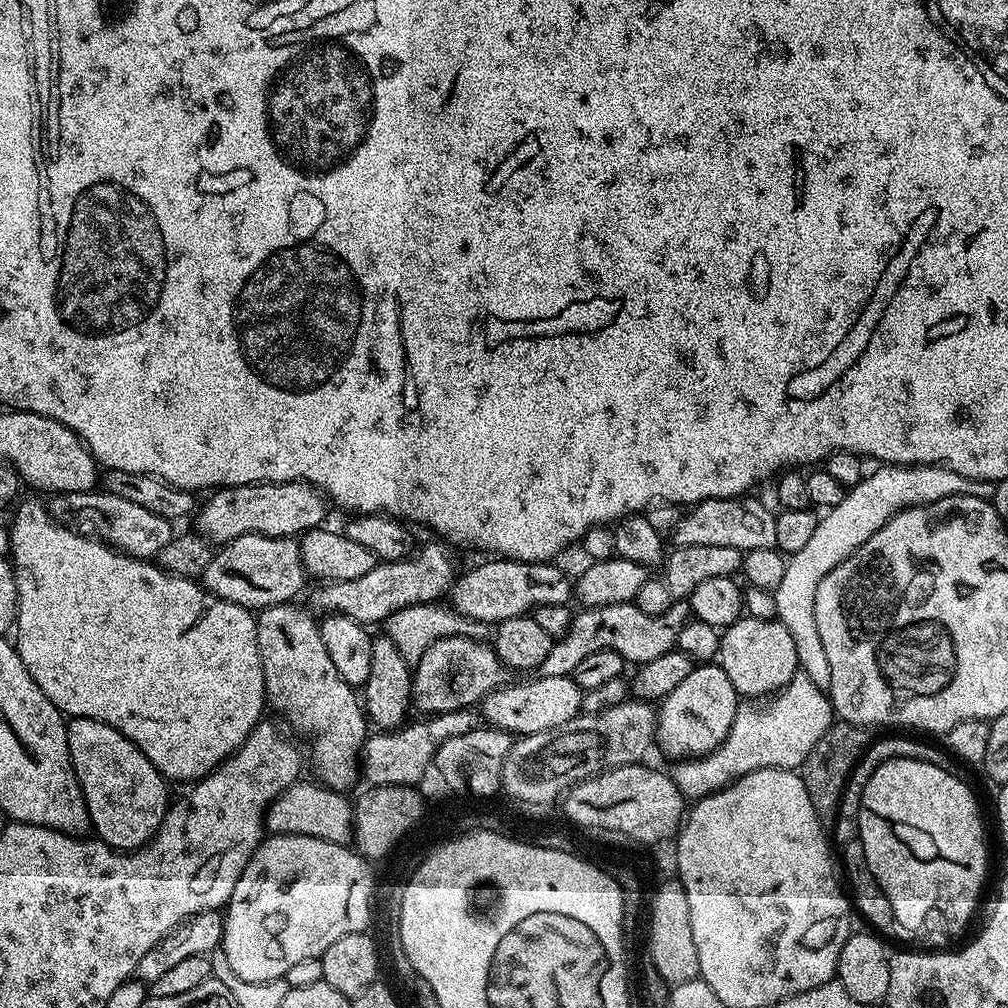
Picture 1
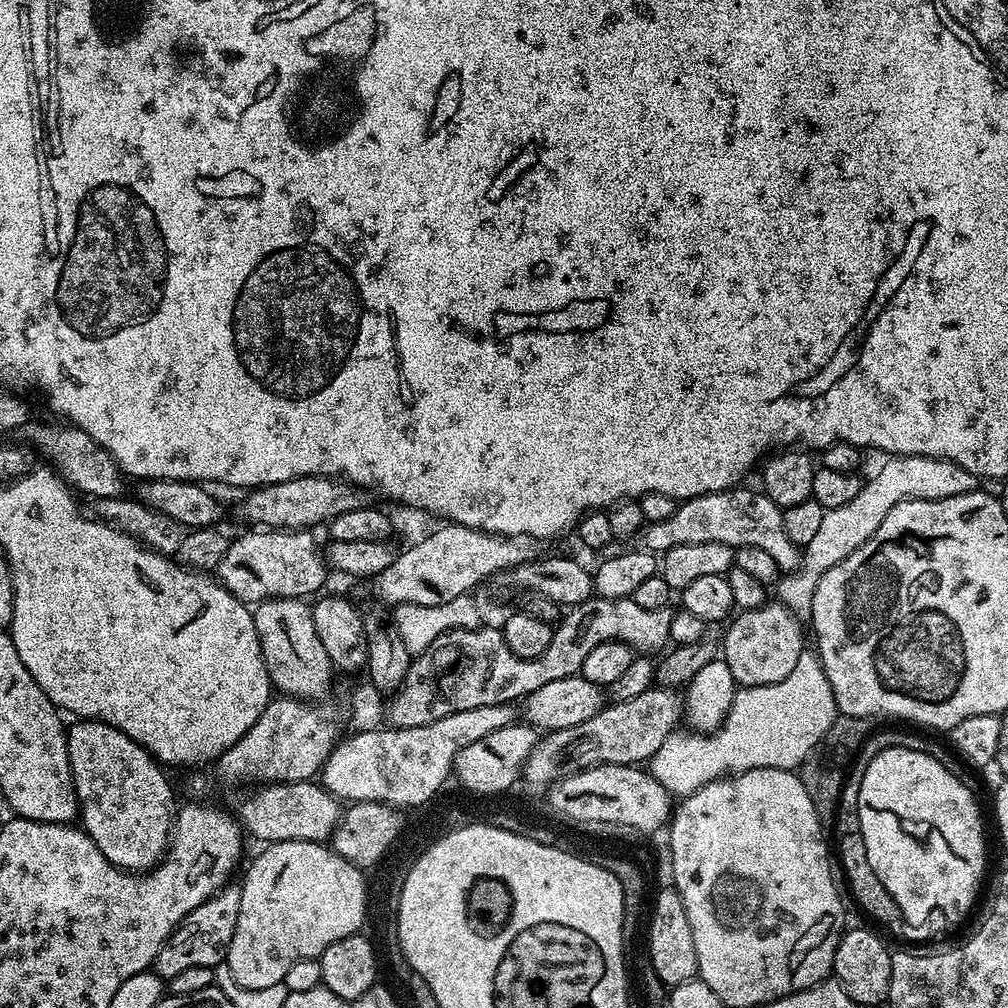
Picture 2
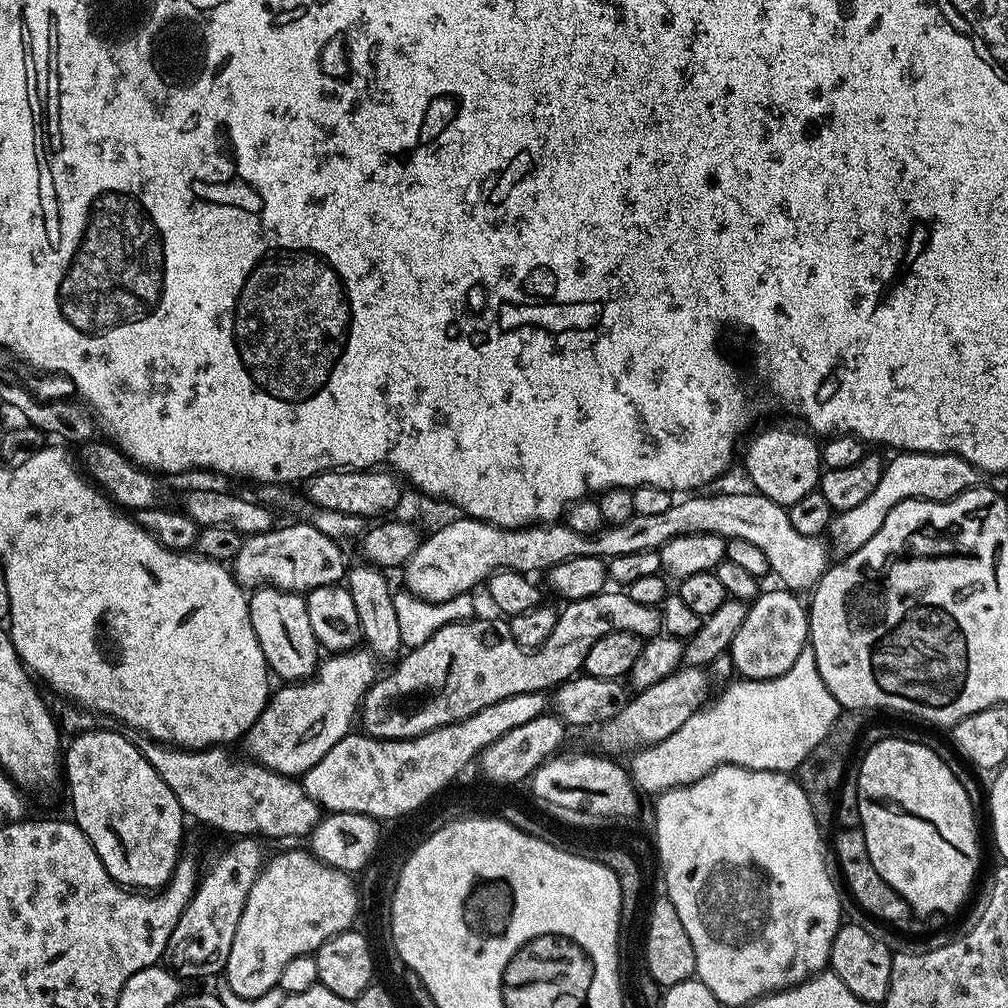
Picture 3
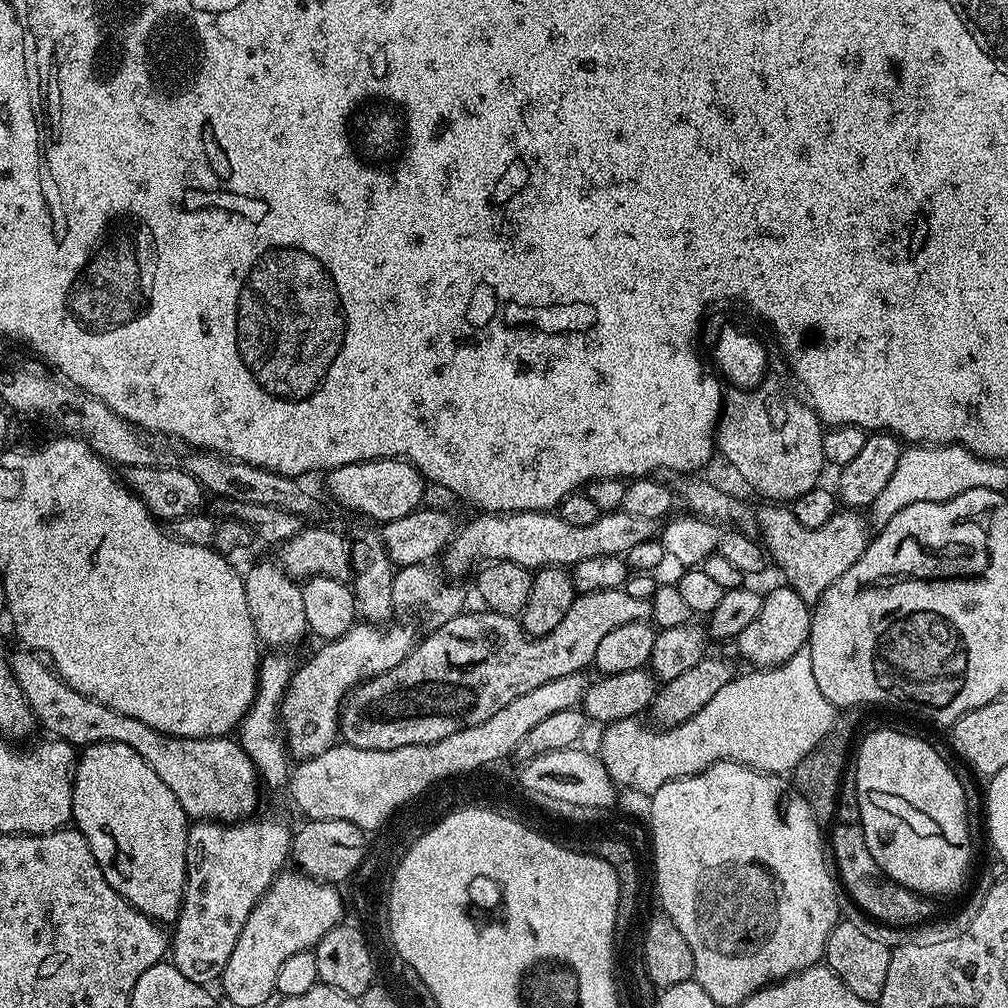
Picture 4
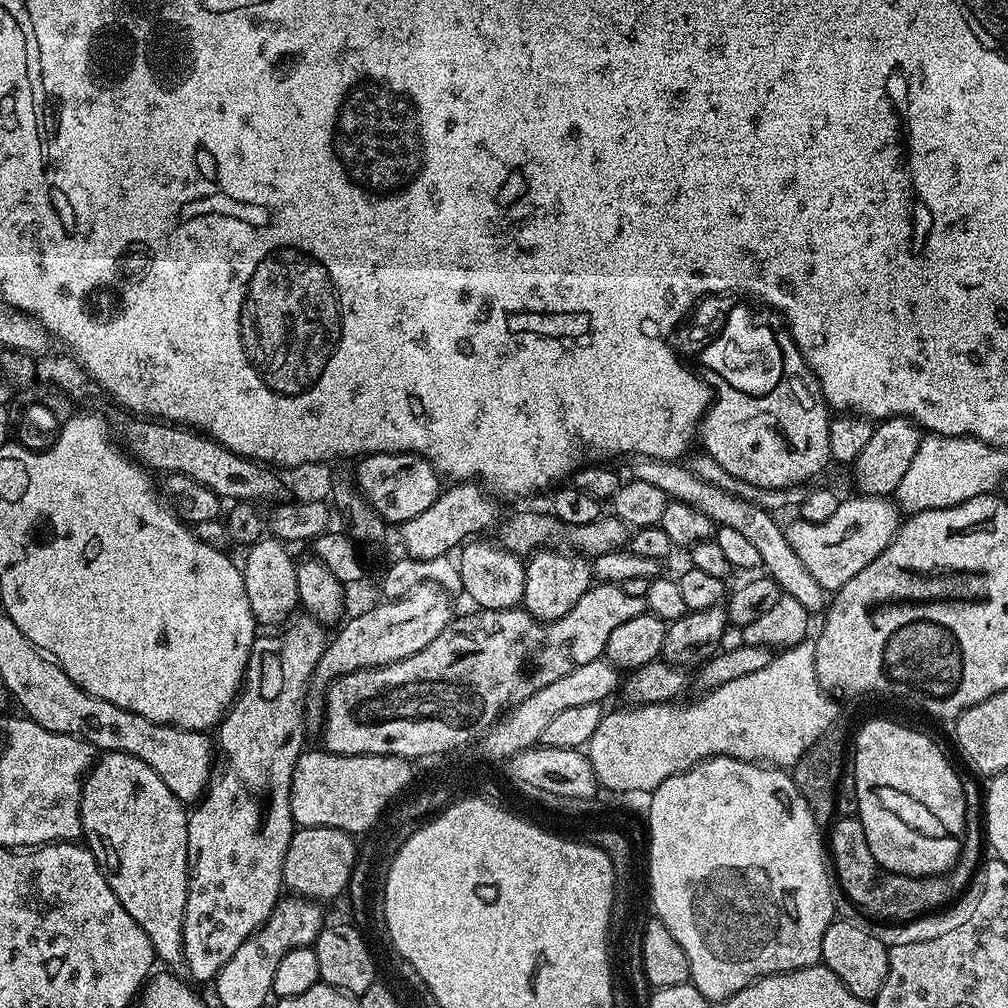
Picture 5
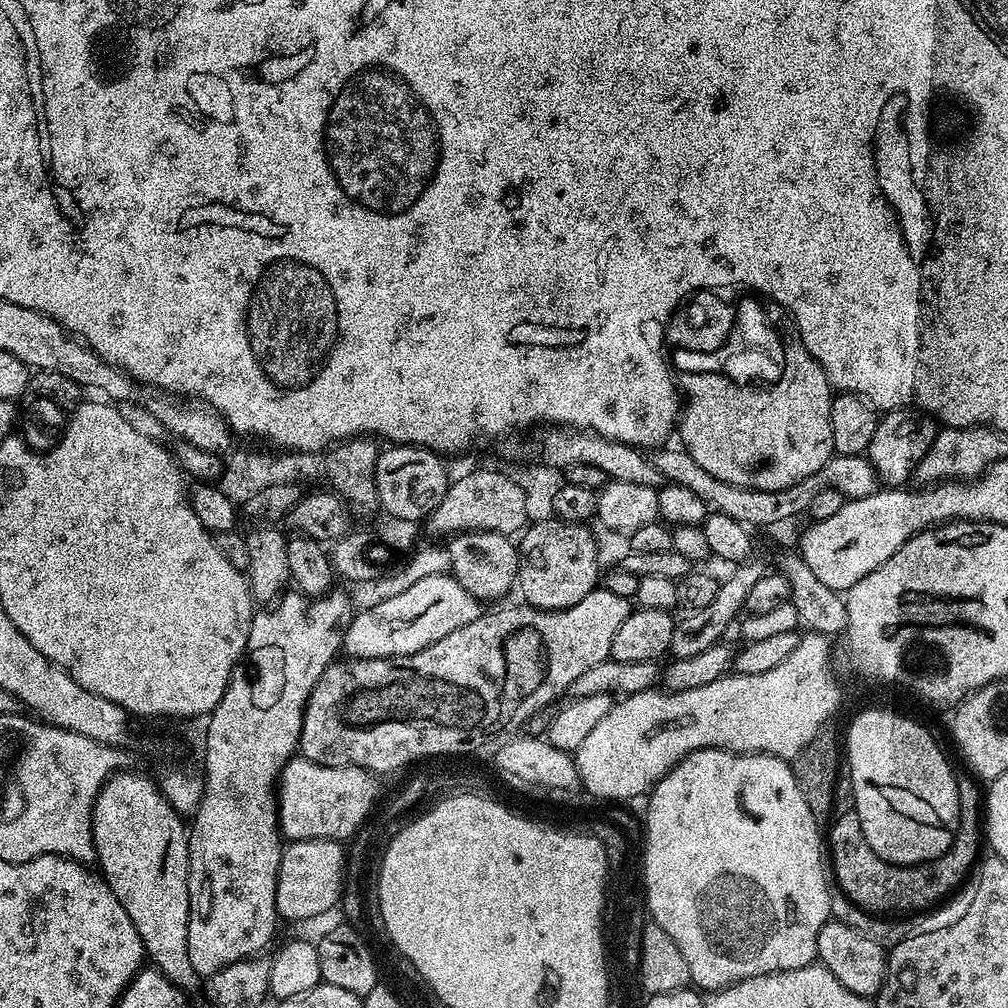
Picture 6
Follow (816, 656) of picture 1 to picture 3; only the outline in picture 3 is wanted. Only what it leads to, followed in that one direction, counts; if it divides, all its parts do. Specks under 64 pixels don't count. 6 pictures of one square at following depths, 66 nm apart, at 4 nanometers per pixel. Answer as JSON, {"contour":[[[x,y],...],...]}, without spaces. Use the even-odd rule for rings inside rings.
{"contour":[[[901,451],[892,461],[883,465],[883,472],[878,484],[858,506],[845,512],[837,512],[832,517],[826,536],[830,548],[837,557],[849,556],[858,546],[866,546],[874,534],[878,534],[878,526],[886,522],[886,514],[898,502],[907,500],[952,500],[968,488],[977,487],[981,483],[982,473],[966,458],[956,456],[953,452],[906,452]]]}

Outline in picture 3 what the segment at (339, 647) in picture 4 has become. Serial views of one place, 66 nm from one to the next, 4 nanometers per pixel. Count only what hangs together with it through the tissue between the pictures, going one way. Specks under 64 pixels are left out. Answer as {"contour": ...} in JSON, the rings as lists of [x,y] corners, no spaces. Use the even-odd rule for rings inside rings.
{"contour":[[[367,650],[338,652],[321,659],[315,673],[307,680],[285,683],[280,686],[284,688],[278,689],[277,692],[275,689],[269,695],[268,704],[262,710],[262,714],[254,722],[247,736],[243,737],[242,744],[248,747],[247,755],[255,763],[278,773],[279,776],[303,777],[304,773],[318,766],[318,762],[322,762],[322,758],[329,750],[334,750],[334,746],[338,746],[338,742],[342,742],[344,736],[353,731],[364,695],[378,679],[376,667],[376,657]]]}

